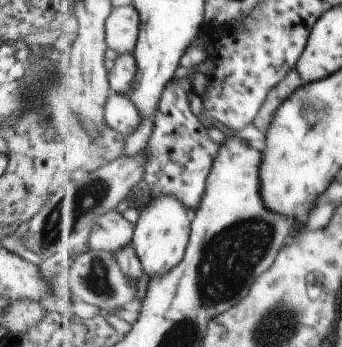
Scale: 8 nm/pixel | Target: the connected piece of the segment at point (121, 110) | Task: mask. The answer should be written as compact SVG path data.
M113 92L107 103L106 119L109 126L126 137L135 134L144 121L135 103L126 94L118 92Z

